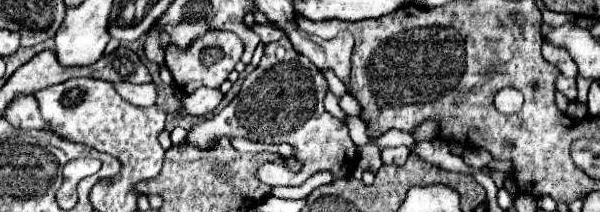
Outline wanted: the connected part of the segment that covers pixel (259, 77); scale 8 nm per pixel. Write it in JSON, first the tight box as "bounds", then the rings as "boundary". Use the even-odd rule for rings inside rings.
{"bounds":[185,37,357,187],"boundary":[[[281,37],[265,47],[261,63],[245,77],[237,97],[211,119],[193,125],[185,143],[199,149],[213,149],[221,137],[245,137],[261,143],[289,143],[297,149],[303,169],[296,173],[277,163],[265,163],[257,177],[272,187],[299,186],[320,171],[331,171],[335,179],[351,175],[357,165],[357,145],[349,137],[349,129],[323,107],[329,83],[323,73],[311,65],[311,59],[293,49],[289,37]]]}

